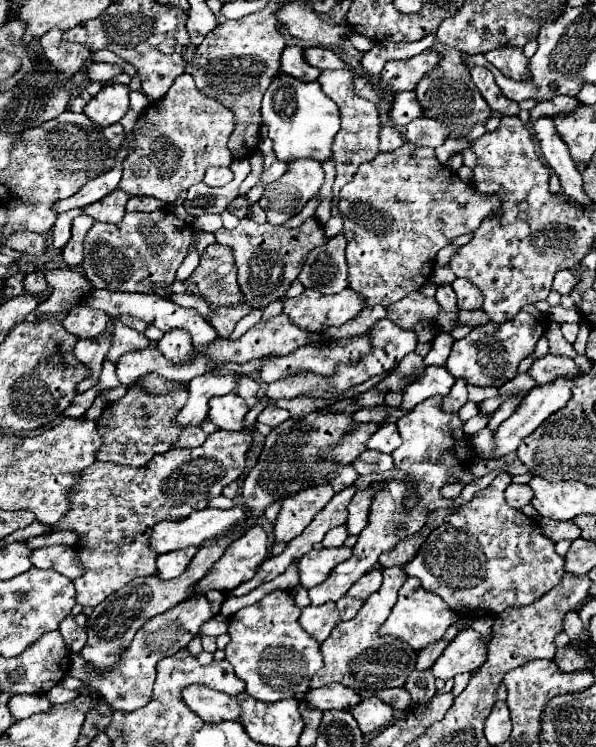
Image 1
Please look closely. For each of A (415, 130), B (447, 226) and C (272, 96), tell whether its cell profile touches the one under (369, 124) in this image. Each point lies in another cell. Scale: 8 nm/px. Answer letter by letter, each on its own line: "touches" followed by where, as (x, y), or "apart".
A: apart
B: touches (355, 172)
C: touches (338, 113)

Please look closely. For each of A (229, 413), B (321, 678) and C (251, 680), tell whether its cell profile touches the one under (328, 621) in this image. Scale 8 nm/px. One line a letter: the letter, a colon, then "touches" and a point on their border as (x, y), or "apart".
A: apart
B: touches (330, 632)
C: touches (306, 630)

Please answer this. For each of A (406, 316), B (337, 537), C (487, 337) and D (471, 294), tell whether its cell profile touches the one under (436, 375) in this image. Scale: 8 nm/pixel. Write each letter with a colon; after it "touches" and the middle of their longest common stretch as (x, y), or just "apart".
A: apart
B: apart
C: touches (449, 373)
D: apart

